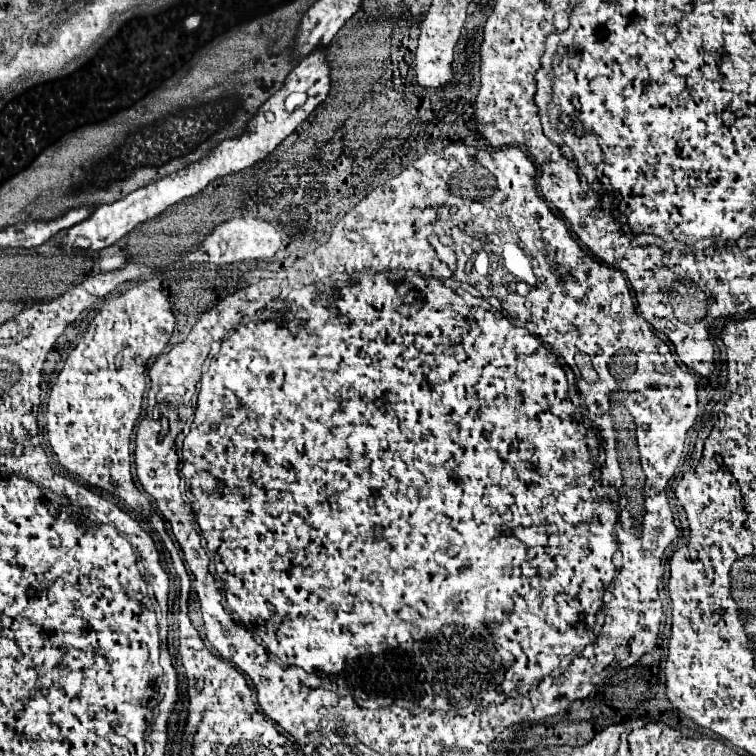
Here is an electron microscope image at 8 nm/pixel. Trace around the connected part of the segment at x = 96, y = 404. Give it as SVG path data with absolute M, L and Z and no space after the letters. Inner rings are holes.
M134 286L124 294L116 294L116 302L106 302L102 312L96 314L86 324L86 332L82 332L76 348L66 358L64 368L60 370L48 398L46 408L46 428L48 440L58 456L58 462L70 474L80 476L88 484L108 490L114 496L122 498L132 508L152 508L146 500L146 494L134 486L132 480L132 430L142 414L142 400L149 390L146 364L150 358L158 356L176 326L174 312L170 300L154 288L148 286Z

